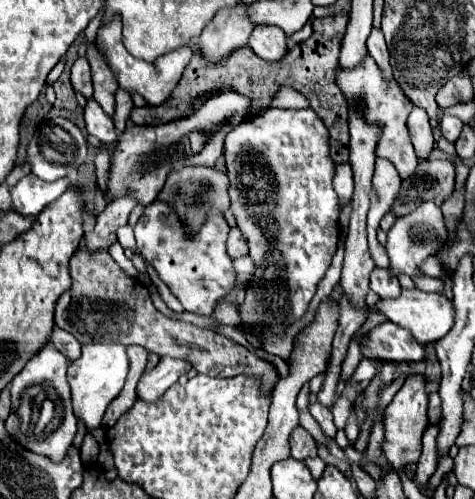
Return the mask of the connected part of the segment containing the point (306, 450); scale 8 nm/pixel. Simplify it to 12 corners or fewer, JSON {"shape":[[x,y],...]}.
{"shape":[[302,427],[294,429],[290,449],[294,459],[316,455],[316,441]]}

